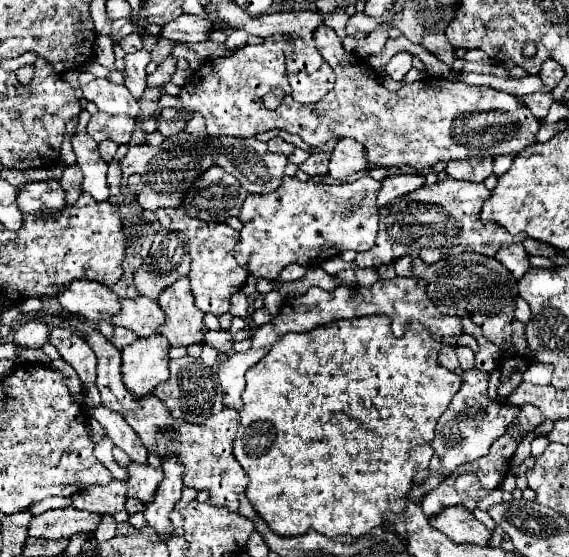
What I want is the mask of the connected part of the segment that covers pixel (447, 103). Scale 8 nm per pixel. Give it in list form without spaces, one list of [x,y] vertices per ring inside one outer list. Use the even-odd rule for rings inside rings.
[[[320,25],[320,27],[318,27],[314,32],[314,39],[318,44],[318,49],[320,50],[322,57],[328,61],[328,65],[332,65],[332,69],[334,69],[334,73],[336,73],[336,91],[330,91],[326,97],[322,97],[322,99],[320,99],[320,103],[308,103],[308,105],[302,105],[302,103],[298,103],[292,98],[286,74],[286,55],[284,55],[284,47],[286,47],[286,45],[292,45],[294,41],[286,39],[284,35],[272,35],[272,37],[268,37],[268,39],[266,39],[264,43],[260,43],[260,45],[246,45],[246,47],[242,47],[240,51],[230,53],[228,57],[210,59],[210,61],[206,61],[200,69],[196,69],[196,73],[194,73],[192,81],[180,87],[180,95],[176,97],[176,99],[178,99],[178,107],[176,107],[174,115],[172,115],[172,117],[168,117],[168,119],[166,119],[164,115],[156,115],[156,117],[154,117],[154,119],[156,119],[156,129],[158,129],[158,133],[162,133],[164,137],[168,137],[168,135],[172,135],[172,133],[178,133],[178,131],[182,131],[182,129],[186,127],[186,123],[192,119],[192,115],[194,115],[194,113],[200,113],[200,115],[204,117],[204,121],[206,121],[206,131],[208,131],[208,135],[252,137],[252,135],[256,135],[256,133],[266,133],[266,131],[272,131],[272,129],[280,129],[280,131],[286,131],[286,133],[294,133],[294,135],[298,135],[302,141],[306,141],[308,145],[314,145],[314,147],[320,147],[320,145],[328,143],[330,139],[338,139],[338,137],[352,137],[352,139],[356,139],[358,143],[362,143],[362,145],[364,145],[366,159],[368,159],[368,163],[370,163],[370,165],[374,165],[374,167],[386,167],[386,169],[388,169],[388,167],[410,169],[410,171],[416,171],[416,173],[422,173],[420,169],[428,169],[428,167],[432,167],[432,165],[436,165],[436,163],[440,163],[440,161],[448,163],[448,161],[452,161],[452,159],[460,159],[460,161],[462,161],[462,159],[472,159],[472,157],[496,157],[496,155],[512,155],[512,153],[516,155],[516,153],[524,151],[526,147],[530,147],[532,143],[536,143],[536,133],[538,133],[538,131],[540,131],[540,127],[542,127],[542,119],[534,117],[534,115],[530,113],[530,109],[528,109],[528,107],[524,107],[524,105],[520,105],[520,103],[518,103],[518,99],[516,99],[514,95],[500,93],[500,91],[494,91],[494,89],[490,89],[490,87],[476,87],[476,85],[468,85],[468,83],[462,83],[462,81],[446,81],[446,79],[440,79],[440,77],[426,77],[426,79],[422,79],[422,81],[416,81],[416,83],[412,83],[412,85],[402,87],[402,89],[400,89],[400,93],[398,93],[398,91],[388,91],[388,89],[380,83],[380,79],[378,79],[376,71],[374,71],[370,65],[368,65],[368,69],[366,69],[366,61],[364,61],[364,59],[360,59],[360,57],[356,57],[356,55],[352,55],[352,53],[344,51],[342,41],[340,41],[340,39],[338,39],[338,35],[334,33],[334,29],[330,29],[330,27],[326,27],[326,25]],[[274,89],[282,89],[282,91],[284,91],[284,97],[282,97],[282,103],[280,103],[276,109],[268,109],[268,107],[264,107],[262,99],[264,99],[264,95],[266,95],[266,93],[270,93],[270,91],[274,91]]]

